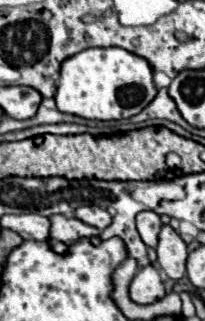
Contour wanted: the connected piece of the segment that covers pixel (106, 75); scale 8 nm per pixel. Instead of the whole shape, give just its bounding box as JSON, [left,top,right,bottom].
[56,47,156,119]

